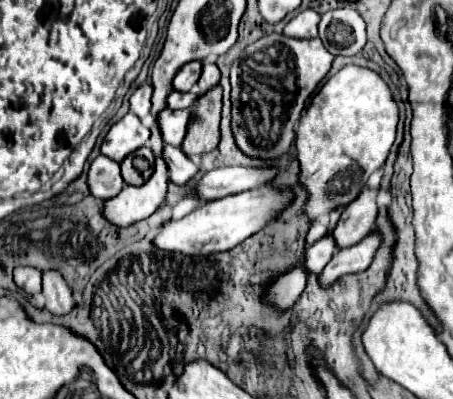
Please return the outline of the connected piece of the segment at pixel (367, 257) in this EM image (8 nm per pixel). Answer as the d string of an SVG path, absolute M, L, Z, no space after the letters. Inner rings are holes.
M368 234L366 240L360 244L354 244L354 248L342 248L338 250L332 260L326 264L326 268L318 274L320 288L330 288L338 278L346 274L358 274L366 270L380 246L380 236Z

